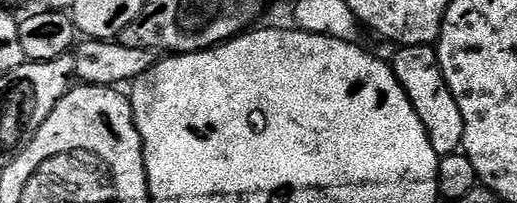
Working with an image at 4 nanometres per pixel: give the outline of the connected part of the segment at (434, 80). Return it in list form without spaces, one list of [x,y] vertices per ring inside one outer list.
[[[434,46],[430,47],[400,47],[397,57],[393,62],[395,75],[401,81],[417,117],[421,117],[421,125],[425,125],[429,141],[439,156],[456,154],[463,146],[465,121],[461,117],[461,109],[445,81],[443,71],[439,68],[439,52]]]

